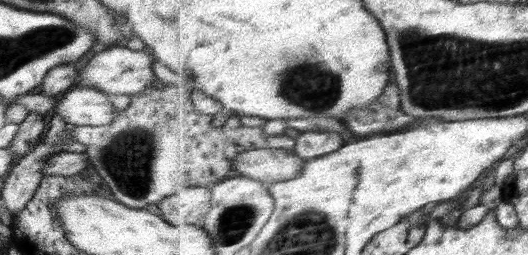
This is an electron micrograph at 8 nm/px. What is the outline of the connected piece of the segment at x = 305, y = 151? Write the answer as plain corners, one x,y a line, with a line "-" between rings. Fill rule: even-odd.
301,132
297,140
297,155
307,160
335,153
343,145
339,132

